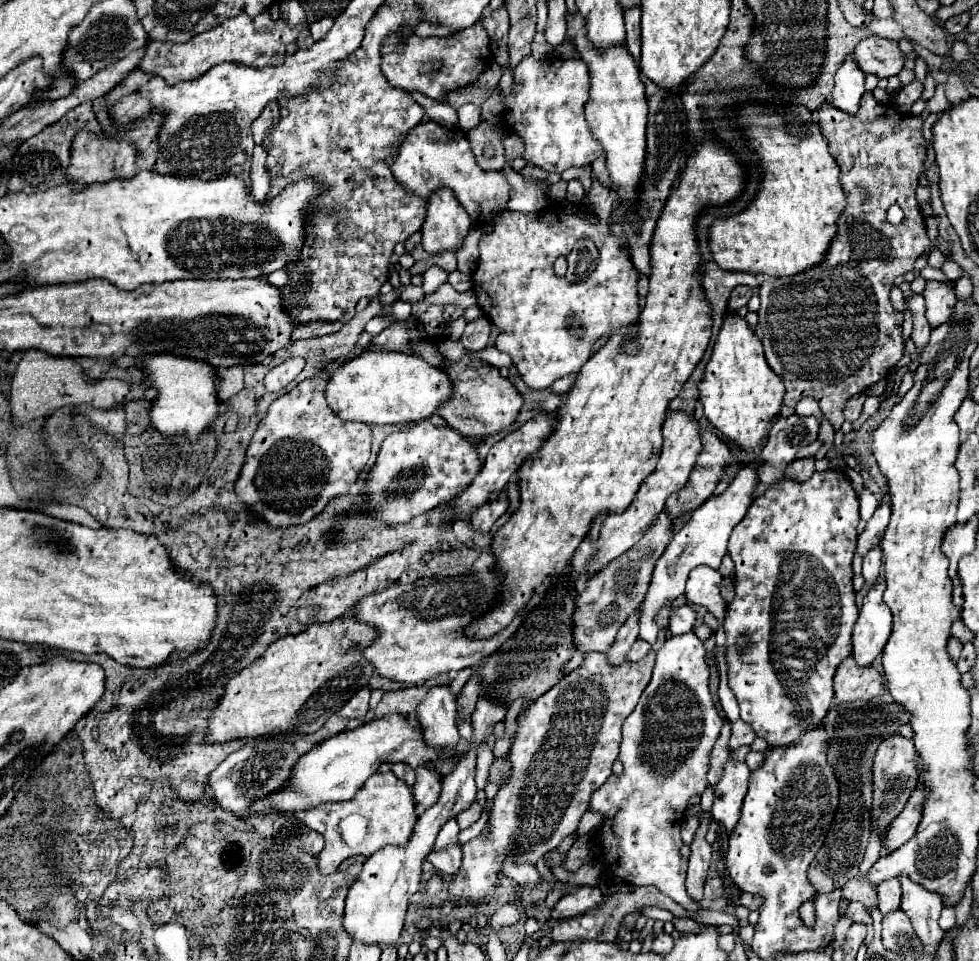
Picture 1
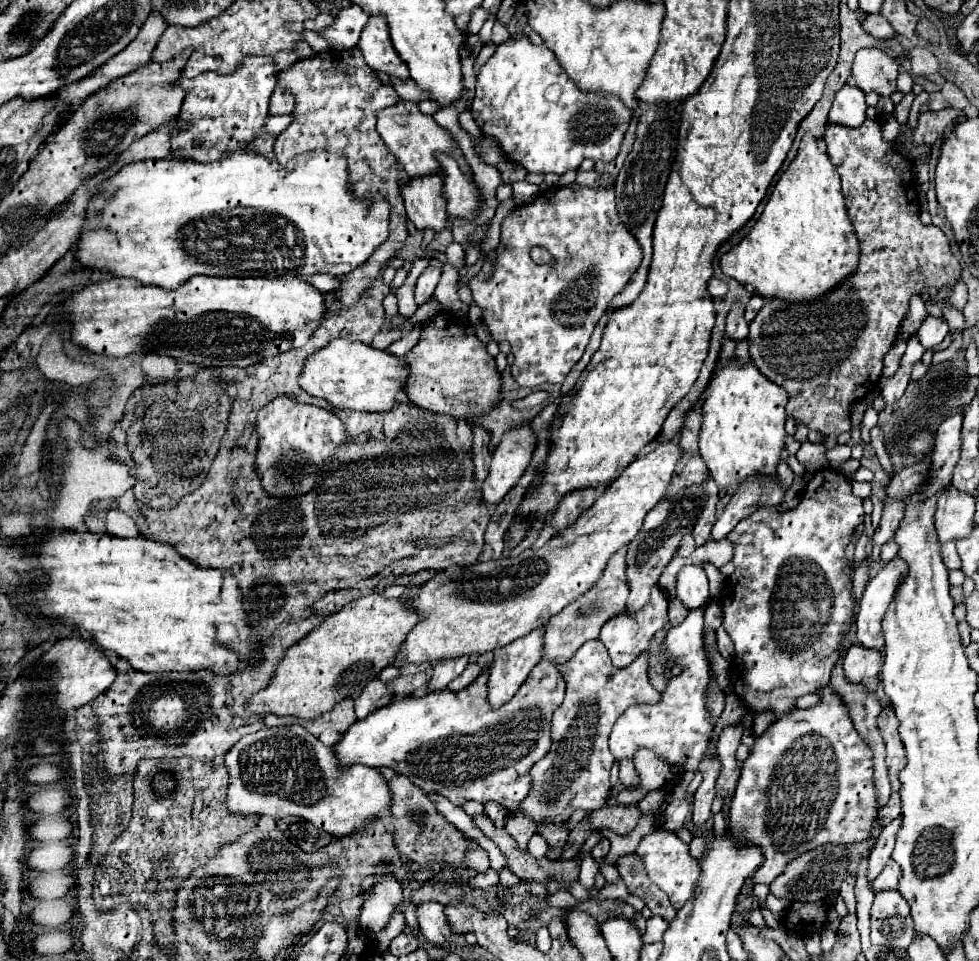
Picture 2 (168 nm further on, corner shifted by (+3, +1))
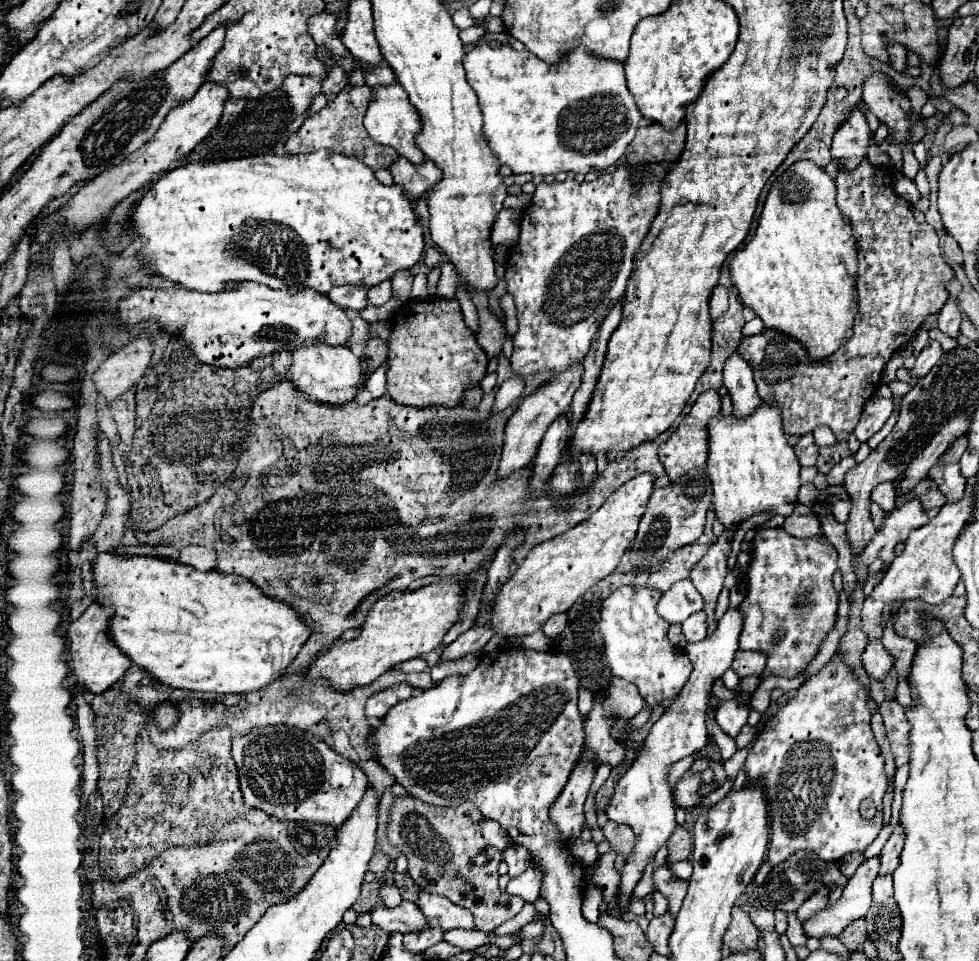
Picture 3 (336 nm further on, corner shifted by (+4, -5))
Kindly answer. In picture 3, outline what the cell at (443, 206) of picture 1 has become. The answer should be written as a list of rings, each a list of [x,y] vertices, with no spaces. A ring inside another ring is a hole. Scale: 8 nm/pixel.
[[[399,157],[389,165],[389,171],[393,173],[395,183],[405,187],[405,193],[411,201],[427,195],[429,187],[441,179],[441,169],[431,159],[425,159],[421,165],[413,165],[405,157]]]

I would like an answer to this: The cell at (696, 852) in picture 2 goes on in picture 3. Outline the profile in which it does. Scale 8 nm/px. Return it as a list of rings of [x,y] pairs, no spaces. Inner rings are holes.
[[[688,860],[675,862],[670,866],[670,868],[677,877],[685,880],[689,880],[693,872],[692,864]]]

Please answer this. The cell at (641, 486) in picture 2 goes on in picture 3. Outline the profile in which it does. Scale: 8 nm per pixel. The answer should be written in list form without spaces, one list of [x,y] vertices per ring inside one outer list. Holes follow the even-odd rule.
[[[649,473],[633,477],[623,483],[589,519],[559,537],[535,545],[515,575],[501,587],[493,611],[483,609],[477,623],[489,623],[495,633],[503,633],[505,637],[527,635],[541,629],[551,615],[567,611],[587,589],[613,573],[623,553],[631,547],[645,505],[655,491],[653,481],[653,475]]]

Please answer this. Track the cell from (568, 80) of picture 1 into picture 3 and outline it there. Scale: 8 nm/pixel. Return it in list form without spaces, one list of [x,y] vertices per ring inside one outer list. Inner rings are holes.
[[[481,41],[473,51],[465,53],[463,67],[469,85],[479,97],[489,147],[497,153],[501,165],[511,167],[513,175],[587,175],[589,171],[605,171],[623,155],[641,121],[641,113],[627,89],[623,63],[595,57],[593,51],[585,51],[585,47],[569,51],[561,63],[545,63],[529,51],[515,51],[507,45],[491,49],[489,43]]]

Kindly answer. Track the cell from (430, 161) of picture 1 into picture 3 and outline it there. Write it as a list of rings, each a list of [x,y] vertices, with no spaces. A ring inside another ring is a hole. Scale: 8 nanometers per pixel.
[[[397,81],[385,87],[373,87],[373,99],[365,113],[365,129],[369,131],[373,141],[393,147],[401,157],[409,159],[411,163],[423,163],[423,153],[415,145],[415,135],[421,131],[421,119],[417,111],[413,111],[409,99],[405,99],[405,91],[401,91],[401,85]]]

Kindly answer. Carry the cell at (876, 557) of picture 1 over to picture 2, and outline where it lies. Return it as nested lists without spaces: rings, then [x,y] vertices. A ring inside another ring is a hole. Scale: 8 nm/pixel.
[[[894,499],[886,501],[880,525],[876,527],[876,531],[872,535],[872,547],[876,547],[876,545],[882,547],[884,543],[888,543],[894,537],[898,525],[902,521],[902,511],[904,511],[904,501],[894,501]]]

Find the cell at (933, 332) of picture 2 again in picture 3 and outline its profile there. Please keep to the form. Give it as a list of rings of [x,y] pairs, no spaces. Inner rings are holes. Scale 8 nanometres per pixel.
[[[935,341],[927,343],[927,345],[923,347],[923,351],[919,353],[919,357],[917,357],[913,369],[909,369],[909,375],[911,375],[913,379],[921,379],[923,375],[927,375],[927,373],[931,371],[931,367],[937,363],[937,359],[941,357],[941,353],[943,353],[943,351],[941,351],[941,345],[939,345],[939,343],[935,343]]]

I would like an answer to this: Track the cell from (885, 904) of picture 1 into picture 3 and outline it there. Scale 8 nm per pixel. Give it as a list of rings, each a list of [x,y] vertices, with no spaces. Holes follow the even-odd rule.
[[[897,825],[891,831],[885,847],[881,849],[881,855],[879,855],[881,871],[879,871],[879,875],[891,875],[899,867],[899,855],[903,849],[903,839],[905,839],[905,831],[901,825]]]

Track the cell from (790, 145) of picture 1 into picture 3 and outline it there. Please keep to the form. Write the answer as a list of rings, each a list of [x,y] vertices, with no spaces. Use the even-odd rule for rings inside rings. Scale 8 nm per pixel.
[[[799,161],[791,165],[773,185],[765,199],[755,237],[737,253],[729,265],[731,281],[745,307],[763,319],[765,327],[789,333],[805,349],[809,359],[821,361],[833,355],[853,337],[853,319],[857,315],[857,243],[851,225],[843,219],[835,203],[835,181],[815,163]]]

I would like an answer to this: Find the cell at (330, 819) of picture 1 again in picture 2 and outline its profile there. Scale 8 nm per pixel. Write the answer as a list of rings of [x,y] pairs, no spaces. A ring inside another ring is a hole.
[[[300,725],[264,729],[242,737],[226,753],[226,769],[230,775],[226,797],[230,813],[268,815],[272,819],[298,815],[338,839],[370,825],[378,813],[390,811],[390,785],[378,769],[366,765],[338,769],[332,747],[322,745]]]

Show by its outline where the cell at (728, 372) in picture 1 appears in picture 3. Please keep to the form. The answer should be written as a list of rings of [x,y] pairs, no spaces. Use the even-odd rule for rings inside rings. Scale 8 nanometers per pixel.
[[[763,403],[745,419],[715,417],[709,423],[707,473],[713,483],[713,509],[725,529],[735,527],[757,513],[789,517],[797,505],[801,487],[799,461],[781,425],[781,409]]]

